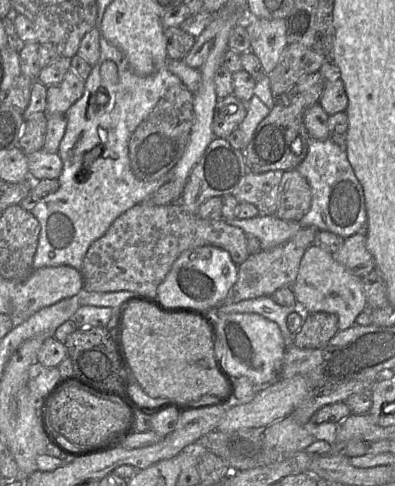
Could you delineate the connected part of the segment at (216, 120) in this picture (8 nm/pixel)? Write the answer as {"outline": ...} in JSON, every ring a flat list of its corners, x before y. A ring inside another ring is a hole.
{"outline":[[236,96,218,99,212,121,215,138,227,139,239,127,247,114,247,104]]}

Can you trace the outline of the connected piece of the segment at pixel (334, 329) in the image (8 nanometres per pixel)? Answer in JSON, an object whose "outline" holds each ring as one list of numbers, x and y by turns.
{"outline":[[305,313,304,322,293,335,292,343,301,349,318,349,325,346,338,331,338,316,336,314]]}

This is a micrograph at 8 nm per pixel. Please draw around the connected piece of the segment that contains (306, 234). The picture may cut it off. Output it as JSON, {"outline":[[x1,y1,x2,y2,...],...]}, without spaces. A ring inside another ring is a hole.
{"outline":[[302,227,284,244,250,254,243,263,238,265,238,279,218,305,230,305,260,296,271,296,282,287,291,287,296,281,301,259,305,251,314,243,318,231,317,227]]}

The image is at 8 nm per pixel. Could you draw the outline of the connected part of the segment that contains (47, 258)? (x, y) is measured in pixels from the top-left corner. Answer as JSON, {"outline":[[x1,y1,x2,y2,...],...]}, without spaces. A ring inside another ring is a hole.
{"outline":[[102,35,99,39,99,60,91,69,85,80,83,95,70,107,66,113,67,126,60,143,58,155,63,162,62,172,58,178,59,189,40,199,31,211,40,225,38,247,33,261,33,270,44,267,71,266,81,273,83,259,90,245,109,229,111,224,125,211,143,202,161,186,173,180,172,169,154,181,142,181,132,172,128,155,128,142,138,125,151,113,159,99,166,91,181,85,179,77,172,74,167,67,161,68,149,76,138,76,130,68,122,52,110,44],[106,61,113,61,118,71,118,81,109,86,106,91,108,102,104,106,97,106,96,93,104,89,101,85,101,66]]}

